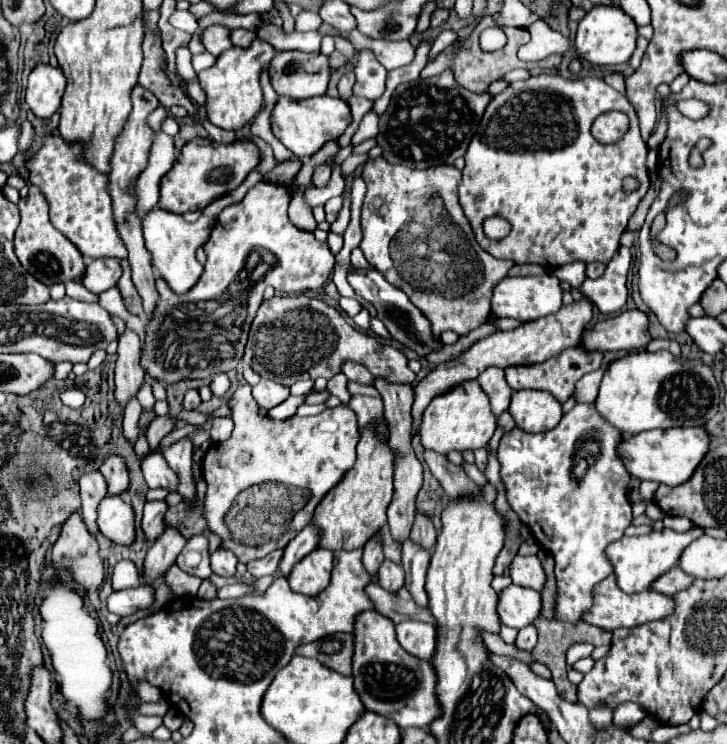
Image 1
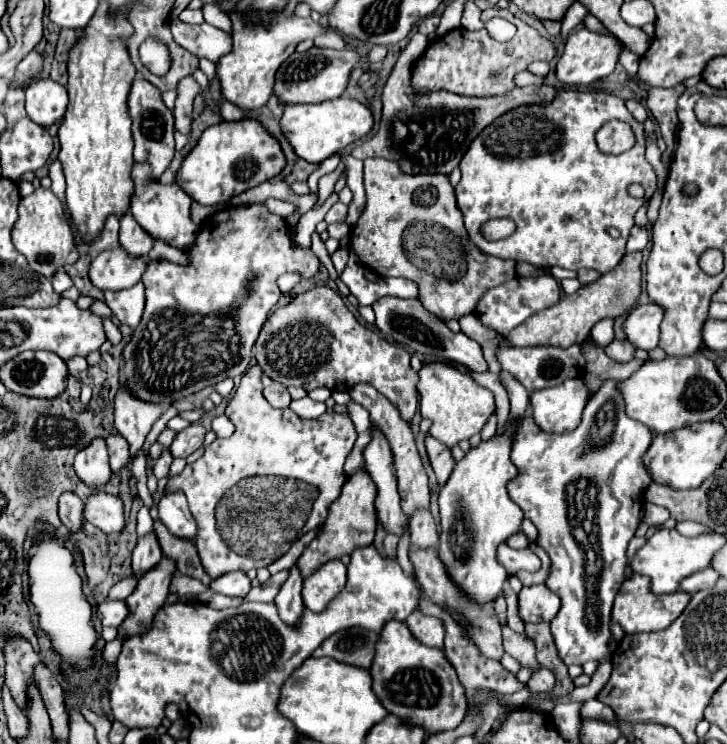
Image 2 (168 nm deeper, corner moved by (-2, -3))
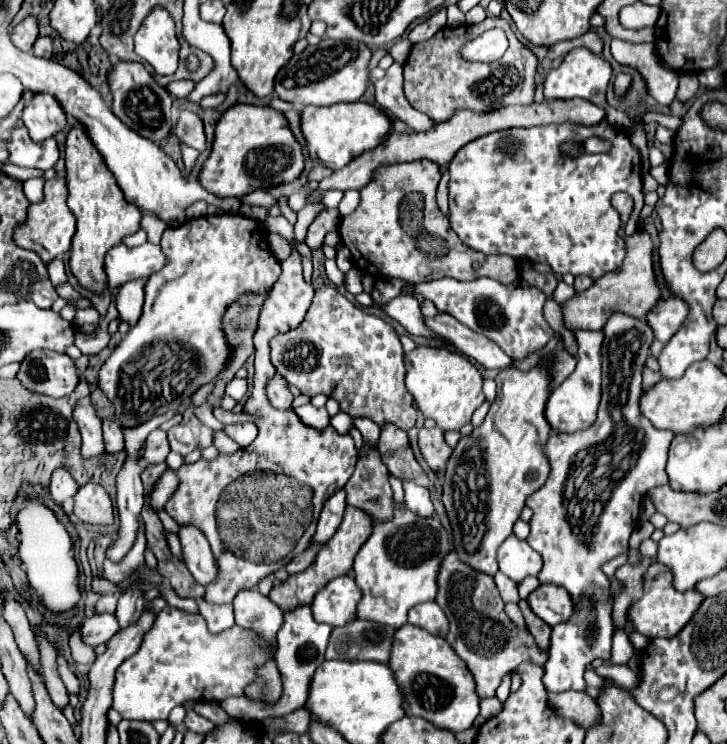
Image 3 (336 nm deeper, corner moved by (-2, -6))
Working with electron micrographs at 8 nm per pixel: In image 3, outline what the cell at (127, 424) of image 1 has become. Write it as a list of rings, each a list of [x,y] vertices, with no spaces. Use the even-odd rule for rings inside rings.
[[[164,531],[164,535],[166,538],[167,545],[171,552],[180,560],[183,562],[182,557],[182,550],[181,550],[181,544],[179,541],[179,538],[176,534]]]

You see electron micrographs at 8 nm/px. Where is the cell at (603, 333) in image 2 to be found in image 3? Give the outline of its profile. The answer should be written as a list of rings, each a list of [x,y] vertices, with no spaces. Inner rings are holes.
[[[572,330],[574,338],[578,342],[578,364],[576,370],[552,390],[548,404],[546,404],[546,420],[556,432],[578,432],[596,420],[596,410],[600,404],[600,382],[602,382],[602,372],[600,372],[600,346],[604,340],[602,332],[592,332],[592,330]]]

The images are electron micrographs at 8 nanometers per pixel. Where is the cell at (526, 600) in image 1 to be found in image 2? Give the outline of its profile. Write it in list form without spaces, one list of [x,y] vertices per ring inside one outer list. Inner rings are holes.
[[[546,585],[522,587],[518,593],[518,615],[524,623],[550,621],[560,609],[560,599]]]

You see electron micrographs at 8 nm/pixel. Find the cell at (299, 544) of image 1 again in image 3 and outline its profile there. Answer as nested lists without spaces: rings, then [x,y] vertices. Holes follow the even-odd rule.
[[[296,608],[284,614],[284,624],[278,632],[278,652],[276,652],[276,664],[282,674],[284,694],[276,704],[272,704],[274,710],[296,710],[296,706],[306,704],[310,680],[316,668],[324,662],[324,652],[328,646],[330,632],[332,632],[332,626],[318,624],[312,618],[310,608]]]

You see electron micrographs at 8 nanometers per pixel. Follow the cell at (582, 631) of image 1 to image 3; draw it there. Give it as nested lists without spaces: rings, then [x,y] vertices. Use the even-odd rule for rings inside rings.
[[[520,600],[520,602],[518,602],[518,606],[520,606],[522,614],[524,614],[524,620],[526,620],[528,630],[530,630],[530,632],[532,632],[532,636],[536,638],[536,644],[538,644],[542,650],[546,650],[546,648],[550,646],[548,638],[550,638],[552,628],[550,628],[544,620],[540,620],[540,618],[530,610],[530,606],[528,606],[528,602],[526,602],[526,600]]]

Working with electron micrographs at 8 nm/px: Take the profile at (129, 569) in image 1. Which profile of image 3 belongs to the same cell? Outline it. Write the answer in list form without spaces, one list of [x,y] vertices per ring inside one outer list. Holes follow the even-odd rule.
[[[106,594],[106,596],[102,596],[102,598],[96,602],[94,612],[96,612],[96,614],[104,614],[104,612],[114,614],[114,610],[116,610],[116,602],[118,602],[118,596],[114,596],[114,594]]]

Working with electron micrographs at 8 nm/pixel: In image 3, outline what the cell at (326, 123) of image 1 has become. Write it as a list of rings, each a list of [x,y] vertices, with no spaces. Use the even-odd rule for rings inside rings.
[[[340,102],[320,108],[306,106],[302,112],[302,132],[308,144],[310,158],[332,170],[340,170],[352,158],[364,154],[364,150],[380,146],[380,142],[388,138],[390,126],[390,116],[382,108],[366,102]]]

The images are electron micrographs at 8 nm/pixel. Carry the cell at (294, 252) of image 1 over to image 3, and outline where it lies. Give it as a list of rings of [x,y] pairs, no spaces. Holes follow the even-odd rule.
[[[240,214],[202,216],[186,220],[180,226],[168,226],[160,246],[168,256],[168,264],[148,278],[142,316],[114,348],[98,374],[98,386],[114,404],[114,416],[122,428],[140,426],[140,422],[150,420],[150,416],[178,408],[186,396],[212,382],[216,374],[224,370],[230,356],[230,346],[220,326],[226,306],[244,292],[264,292],[280,276],[280,262],[268,250],[264,226]]]

